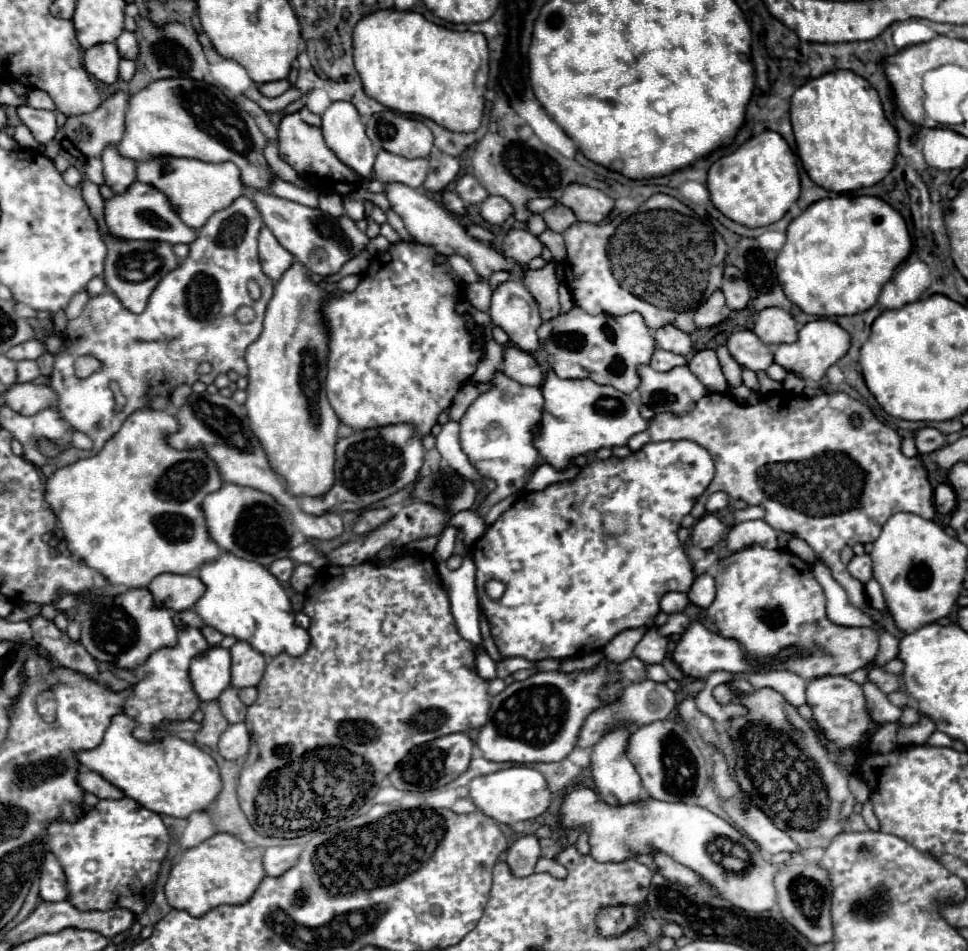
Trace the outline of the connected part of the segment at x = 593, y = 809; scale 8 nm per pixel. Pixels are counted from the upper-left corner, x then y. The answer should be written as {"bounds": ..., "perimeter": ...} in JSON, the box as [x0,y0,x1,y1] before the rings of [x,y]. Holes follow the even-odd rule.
{"bounds":[560,786,778,912],"perimeter":[[[576,786],[570,794],[566,794],[560,808],[560,818],[562,824],[568,828],[582,826],[590,832],[590,854],[598,862],[620,862],[634,854],[648,854],[648,850],[656,846],[656,850],[674,856],[674,860],[694,870],[706,884],[720,890],[716,892],[716,896],[746,912],[764,912],[776,904],[774,874],[778,872],[778,866],[762,856],[758,844],[740,834],[724,818],[712,814],[702,806],[688,806],[684,802],[660,802],[654,798],[628,806],[608,806],[594,790],[586,786]],[[718,838],[728,838],[750,852],[752,862],[744,872],[730,872],[722,868],[720,862],[716,862],[712,852],[716,850],[714,844]]]}

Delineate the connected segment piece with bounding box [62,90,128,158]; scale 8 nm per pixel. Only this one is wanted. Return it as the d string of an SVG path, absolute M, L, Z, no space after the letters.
M118 90L112 96L108 96L94 112L82 114L82 116L70 116L66 120L66 126L62 128L64 136L72 140L72 144L84 154L84 156L98 156L102 154L102 148L106 144L118 144L124 136L124 114L128 108L128 94Z

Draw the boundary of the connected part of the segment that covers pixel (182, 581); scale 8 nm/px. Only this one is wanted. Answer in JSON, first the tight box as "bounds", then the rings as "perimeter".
{"bounds":[148,574,206,612],"perimeter":[[[162,574],[156,576],[148,586],[148,592],[154,598],[154,606],[174,612],[190,610],[194,606],[194,600],[198,600],[204,590],[206,588],[202,580],[192,574]]]}

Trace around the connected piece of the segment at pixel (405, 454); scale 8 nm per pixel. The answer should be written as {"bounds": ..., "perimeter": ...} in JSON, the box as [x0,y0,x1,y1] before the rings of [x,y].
{"bounds":[300,424,426,514],"perimeter":[[[392,424],[352,432],[348,438],[340,438],[336,442],[334,486],[320,496],[304,496],[300,500],[302,510],[310,514],[324,514],[328,510],[340,512],[366,508],[414,482],[418,478],[418,470],[422,468],[424,454],[426,450],[422,446],[422,438],[412,424]]]}

